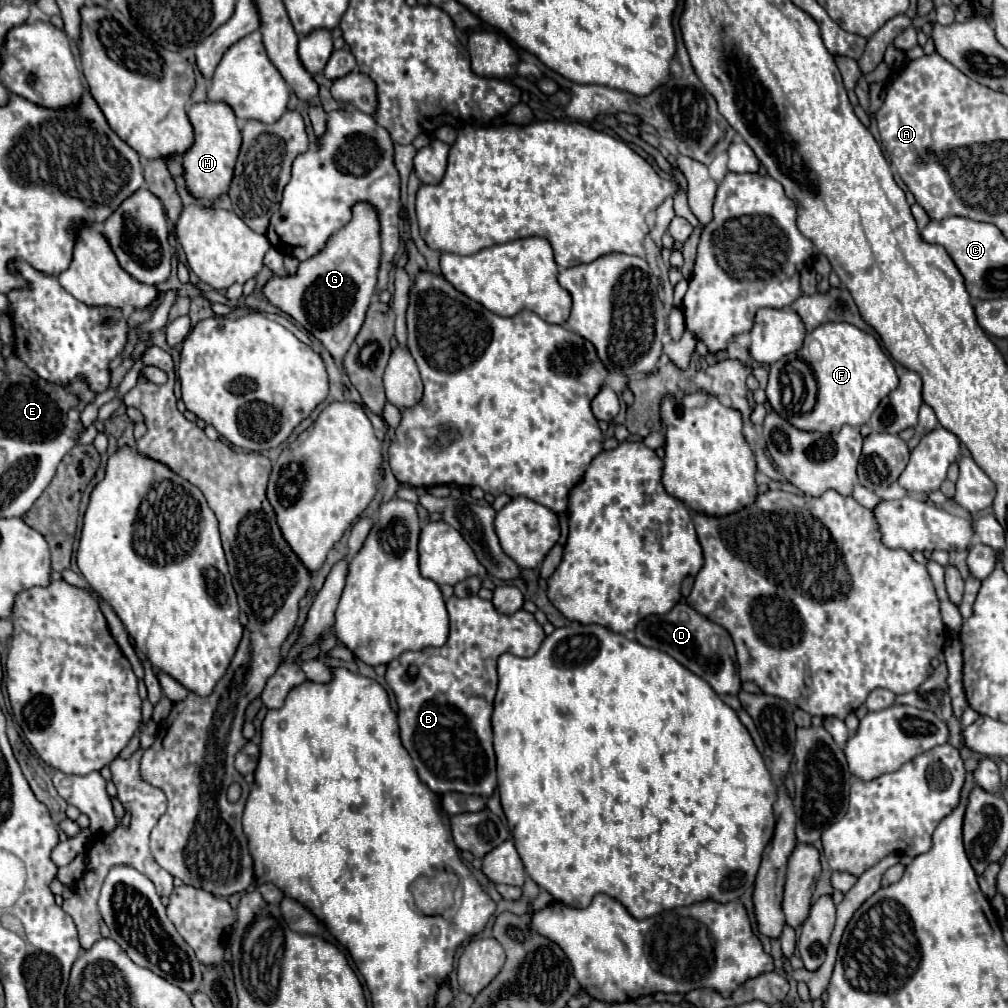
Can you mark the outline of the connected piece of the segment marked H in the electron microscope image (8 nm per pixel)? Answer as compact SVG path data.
M223 102L191 104L187 114L195 134L193 146L187 152L183 152L183 170L185 170L183 176L185 176L187 190L199 200L207 200L207 202L219 200L229 190L233 168L241 146L241 132L237 128L237 118L233 110Z

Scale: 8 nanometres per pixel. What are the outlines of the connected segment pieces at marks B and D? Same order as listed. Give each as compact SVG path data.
M479 596L467 598L449 598L449 638L441 648L425 648L419 652L403 652L391 664L387 664L385 680L395 692L399 706L399 726L401 742L413 758L413 764L419 772L419 778L439 794L461 792L477 794L489 798L495 790L495 754L493 754L493 730L491 730L491 712L493 698L497 690L497 658L503 652L513 652L515 656L533 656L543 638L543 628L535 622L533 614L519 610L513 616L499 614L489 600Z
M687 602L675 604L675 608L661 616L647 616L641 620L635 628L637 642L649 648L657 648L679 660L685 668L689 668L693 674L701 676L709 686L719 694L733 694L737 696L741 690L741 678L737 672L737 660L735 660L735 648L729 632L721 628L719 624L709 622L705 616L695 612Z

